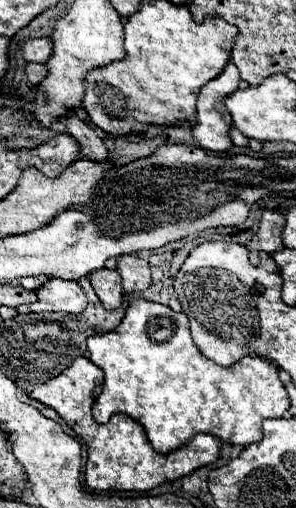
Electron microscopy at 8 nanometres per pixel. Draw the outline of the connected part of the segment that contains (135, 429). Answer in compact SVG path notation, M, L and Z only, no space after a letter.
M75 358L73 364L51 378L49 382L37 386L31 392L31 398L53 408L65 422L75 430L79 438L87 444L87 464L85 464L85 482L91 490L135 490L145 492L163 482L187 476L201 466L207 466L219 458L221 440L215 440L211 434L193 436L183 448L177 448L169 454L157 454L139 422L127 414L115 414L107 424L97 424L91 416L91 406L95 396L99 396L103 384L103 372L87 358Z

